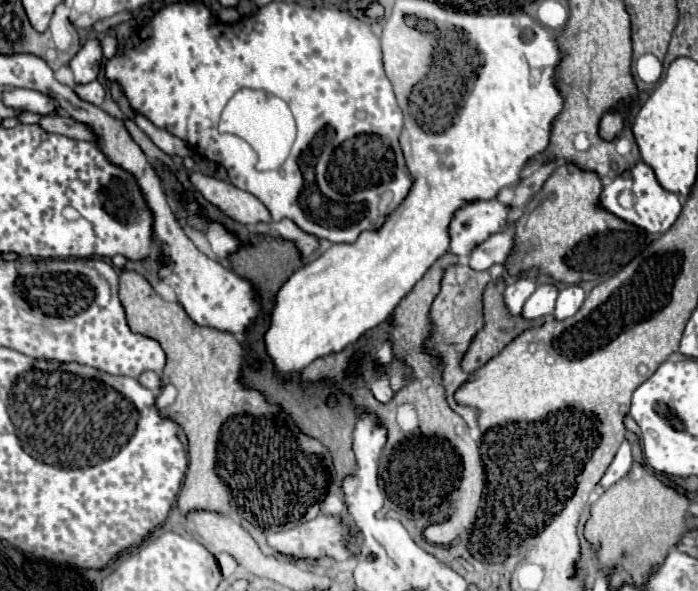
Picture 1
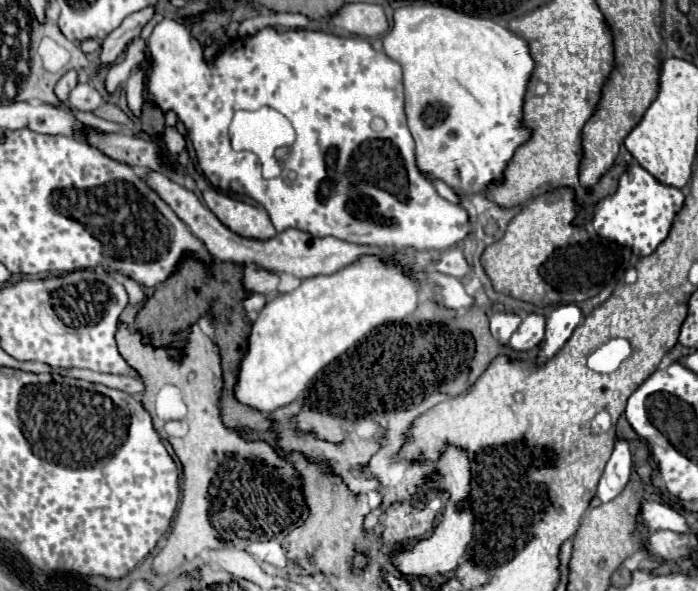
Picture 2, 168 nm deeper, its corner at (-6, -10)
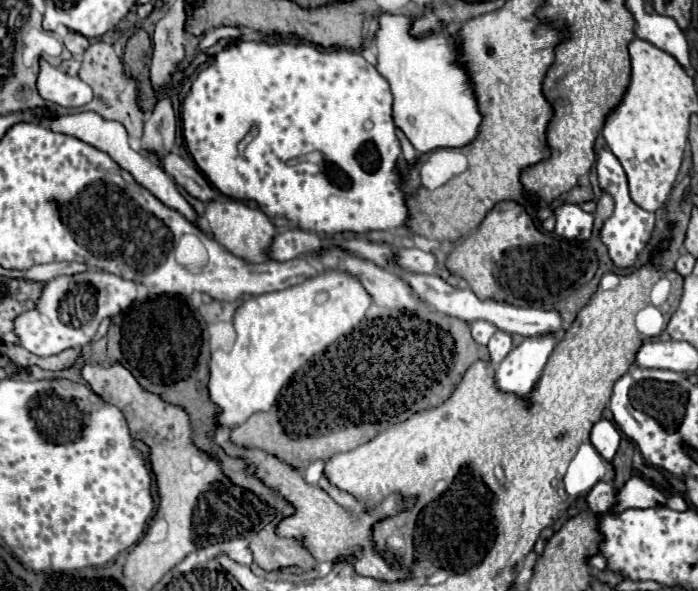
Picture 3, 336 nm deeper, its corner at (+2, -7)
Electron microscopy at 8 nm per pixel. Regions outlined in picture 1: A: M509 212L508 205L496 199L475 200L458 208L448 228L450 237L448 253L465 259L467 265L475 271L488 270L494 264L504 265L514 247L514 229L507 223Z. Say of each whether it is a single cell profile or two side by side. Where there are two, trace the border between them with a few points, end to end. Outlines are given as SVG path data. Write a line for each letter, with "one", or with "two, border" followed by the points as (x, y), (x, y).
A: two, border (508, 224), (481, 241), (465, 258)

